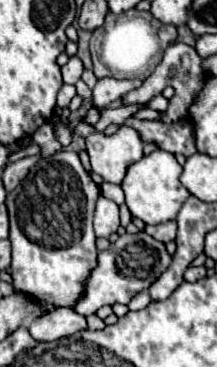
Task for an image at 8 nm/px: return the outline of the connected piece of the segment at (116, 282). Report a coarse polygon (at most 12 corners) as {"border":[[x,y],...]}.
{"border":[[144,231],[98,251],[82,299],[86,317],[126,305],[168,269],[166,247]]}

